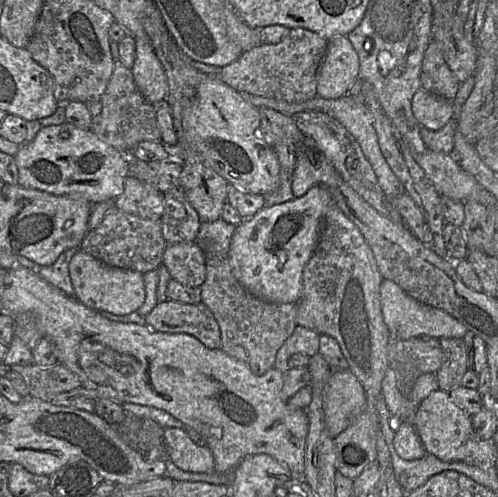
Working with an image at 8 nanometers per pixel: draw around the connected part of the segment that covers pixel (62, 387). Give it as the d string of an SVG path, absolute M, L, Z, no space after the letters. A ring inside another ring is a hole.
M59 362L50 367L36 364L11 365L10 370L23 378L29 390L29 397L46 402L50 402L59 393L83 387L78 376Z

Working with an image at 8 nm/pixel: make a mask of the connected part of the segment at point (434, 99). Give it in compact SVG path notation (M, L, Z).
M420 87L411 101L413 115L420 126L430 130L442 128L455 118L452 101L446 100Z

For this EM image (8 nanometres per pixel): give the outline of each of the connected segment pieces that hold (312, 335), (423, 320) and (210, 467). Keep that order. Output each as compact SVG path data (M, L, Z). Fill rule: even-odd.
M297 325L292 335L279 348L275 367L285 374L290 369L288 362L293 354L303 353L311 357L319 353L320 335L314 330Z
M383 279L380 285L380 303L384 322L392 337L409 338L463 338L467 329L446 311L425 305L409 296L392 280Z
M164 428L164 445L167 460L185 472L211 473L214 471L214 457L210 448L198 446L181 428Z

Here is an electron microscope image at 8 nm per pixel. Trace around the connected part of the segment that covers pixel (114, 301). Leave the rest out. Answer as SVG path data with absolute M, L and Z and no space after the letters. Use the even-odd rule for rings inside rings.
M78 250L71 258L69 275L75 298L96 311L127 315L137 311L145 301L146 293L142 273L108 266L82 250Z

